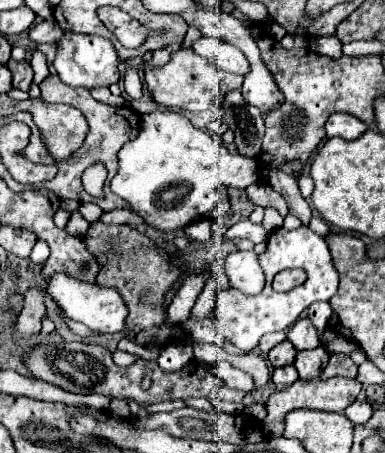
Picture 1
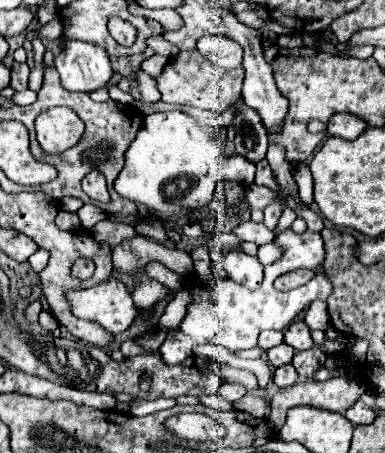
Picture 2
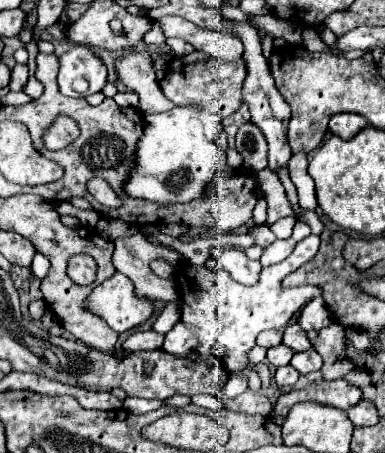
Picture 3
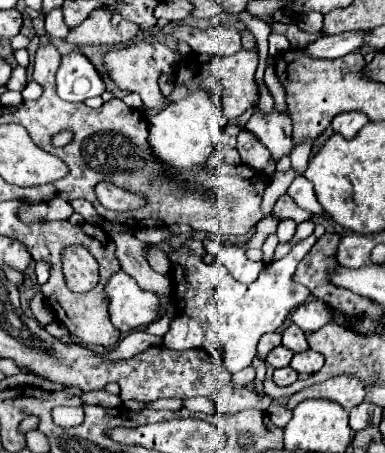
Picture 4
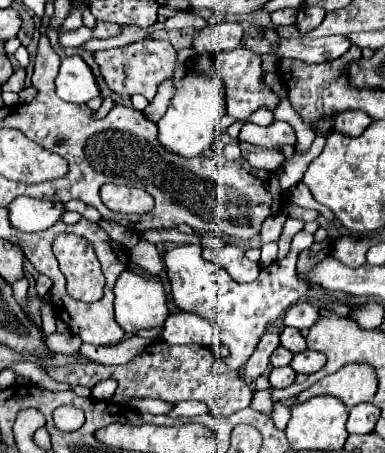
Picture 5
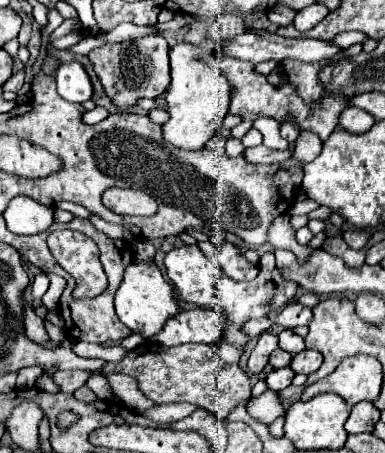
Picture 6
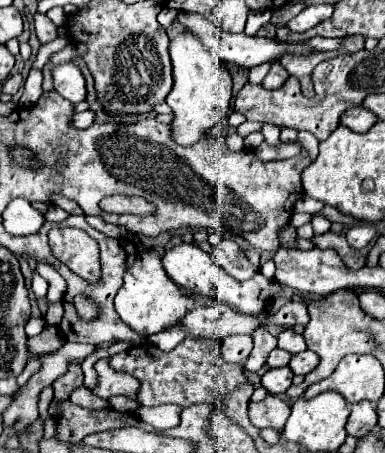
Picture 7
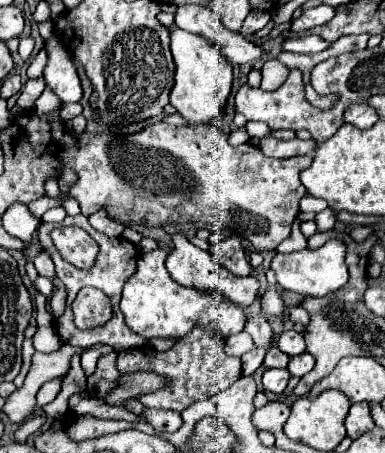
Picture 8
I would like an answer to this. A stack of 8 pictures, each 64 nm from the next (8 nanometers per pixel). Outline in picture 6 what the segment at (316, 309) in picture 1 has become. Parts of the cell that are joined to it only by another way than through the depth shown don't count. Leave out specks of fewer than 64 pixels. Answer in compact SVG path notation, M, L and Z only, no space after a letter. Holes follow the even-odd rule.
M292 302L288 304L278 316L276 316L276 324L280 324L282 328L296 328L296 326L310 326L312 322L312 310L302 306L300 302Z

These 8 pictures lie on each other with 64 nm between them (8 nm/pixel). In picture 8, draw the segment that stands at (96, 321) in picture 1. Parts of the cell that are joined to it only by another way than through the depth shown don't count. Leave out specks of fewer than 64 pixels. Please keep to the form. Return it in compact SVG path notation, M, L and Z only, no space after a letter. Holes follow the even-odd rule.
M156 248L138 258L136 272L124 284L122 298L120 298L120 310L124 314L126 324L144 338L168 338L170 336L170 338L180 340L194 328L196 316L204 308L218 304L220 296L212 298L208 292L200 292L196 288L184 288L176 284L164 266L166 256L168 256L166 248L164 250Z

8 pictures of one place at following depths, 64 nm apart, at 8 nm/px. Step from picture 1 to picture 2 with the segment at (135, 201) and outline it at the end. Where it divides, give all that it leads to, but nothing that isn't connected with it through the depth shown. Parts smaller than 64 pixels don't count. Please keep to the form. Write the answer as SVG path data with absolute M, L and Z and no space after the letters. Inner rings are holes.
M172 110L144 118L134 142L124 152L124 168L114 182L114 190L128 200L148 206L150 214L162 222L174 220L184 208L200 212L210 206L218 182L254 184L256 166L244 156L224 154L220 142L212 140L192 116Z

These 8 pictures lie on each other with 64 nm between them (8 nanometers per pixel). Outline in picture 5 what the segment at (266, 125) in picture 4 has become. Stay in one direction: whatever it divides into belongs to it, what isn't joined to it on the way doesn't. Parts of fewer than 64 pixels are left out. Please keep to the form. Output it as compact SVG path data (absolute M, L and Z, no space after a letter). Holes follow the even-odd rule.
M274 120L270 126L258 126L252 122L246 122L240 130L240 140L254 142L256 146L266 146L270 150L282 150L282 146L294 146L296 136L288 122Z

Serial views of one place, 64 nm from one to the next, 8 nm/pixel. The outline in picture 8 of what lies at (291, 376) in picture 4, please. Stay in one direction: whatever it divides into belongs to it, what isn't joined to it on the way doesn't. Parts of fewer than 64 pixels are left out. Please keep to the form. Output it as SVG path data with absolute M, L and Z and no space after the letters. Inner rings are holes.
M280 368L280 370L266 370L264 376L262 376L262 386L264 390L268 392L274 392L274 394L282 394L288 386L288 380L290 380L290 372L286 368Z

